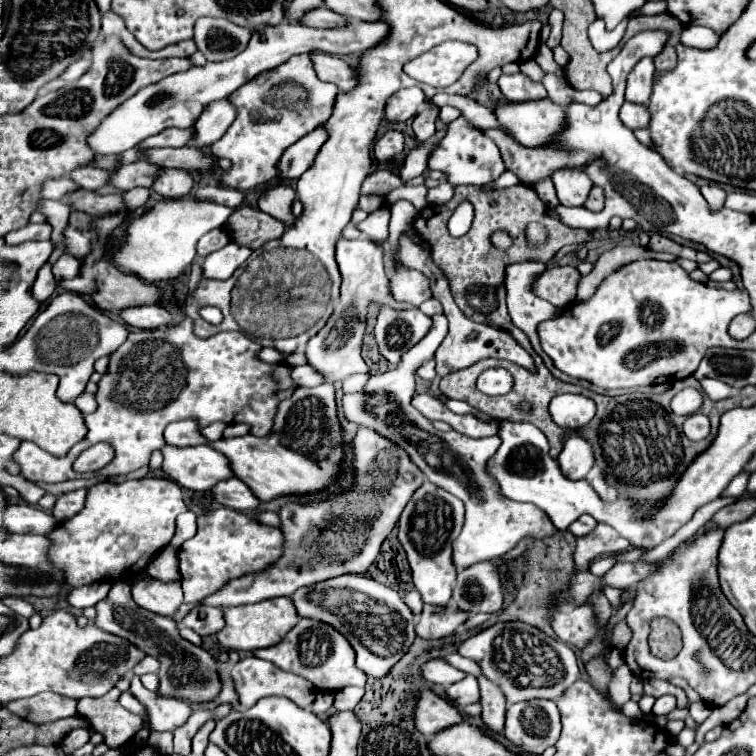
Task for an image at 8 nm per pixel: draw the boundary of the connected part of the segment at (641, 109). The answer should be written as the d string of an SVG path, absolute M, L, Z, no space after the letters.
M625 102L625 104L621 106L619 118L621 118L621 122L623 122L629 130L635 130L635 128L647 128L647 124L649 124L649 110L647 110L645 106Z

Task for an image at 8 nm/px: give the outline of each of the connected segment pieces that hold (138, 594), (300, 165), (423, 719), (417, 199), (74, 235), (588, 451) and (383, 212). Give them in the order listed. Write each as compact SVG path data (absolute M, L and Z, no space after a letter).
M147 578L132 586L131 594L137 606L161 616L173 616L183 604L183 590L177 582L163 584L159 580Z
M317 126L315 130L305 134L299 142L289 146L279 162L279 176L299 178L307 170L307 166L311 166L311 162L315 160L315 154L319 152L325 140L327 140L325 126Z
M421 690L421 698L417 702L417 710L415 710L415 726L417 730L421 730L427 738L431 738L433 734L461 724L465 720L465 716L443 696L437 696L431 690Z
M425 185L401 186L389 192L386 198L390 204L394 204L401 199L408 200L420 212L428 204L427 192L428 188Z
M67 226L63 236L65 236L65 252L67 254L73 254L75 258L83 258L83 254L89 254L91 246L87 244L87 238L81 230L75 230L75 228Z
M569 436L557 460L559 460L563 474L567 474L569 478L575 478L575 480L585 478L585 474L591 470L595 462L593 446L583 436Z
M379 208L375 212L369 214L367 220L363 220L361 224L357 224L357 228L367 234L369 240L377 240L377 242L385 242L389 236L389 208Z

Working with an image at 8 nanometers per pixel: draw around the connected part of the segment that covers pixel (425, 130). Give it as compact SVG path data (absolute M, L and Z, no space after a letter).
M425 106L423 112L419 112L413 120L413 132L417 142L425 142L435 134L435 118L439 116L437 106Z

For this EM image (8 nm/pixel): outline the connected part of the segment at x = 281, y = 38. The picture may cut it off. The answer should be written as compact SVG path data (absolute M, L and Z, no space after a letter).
M381 20L351 22L351 26L327 28L327 30L317 30L317 28L307 28L301 24L287 24L287 22L281 22L279 26L265 26L263 30L253 32L245 52L241 52L237 58L223 60L223 62L207 62L207 66L203 68L195 66L187 72L171 74L159 80L157 84L145 86L143 90L139 90L139 94L123 102L123 106L119 106L115 114L111 114L111 118L107 118L107 122L103 122L99 130L95 130L95 134L91 134L89 138L91 148L103 156L121 154L123 150L129 150L131 146L141 142L143 138L153 136L159 130L165 130L169 126L179 126L179 128L193 126L207 102L233 94L239 86L247 84L257 74L287 62L295 54L319 52L319 50L325 54L337 54L337 56L353 54L353 52L361 54L381 44L389 36L389 30L391 30L389 24Z

